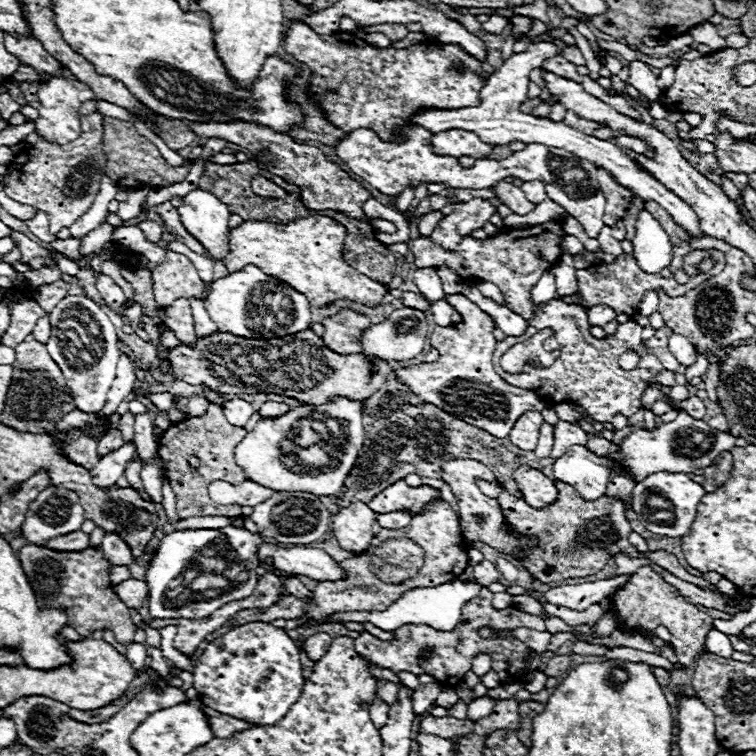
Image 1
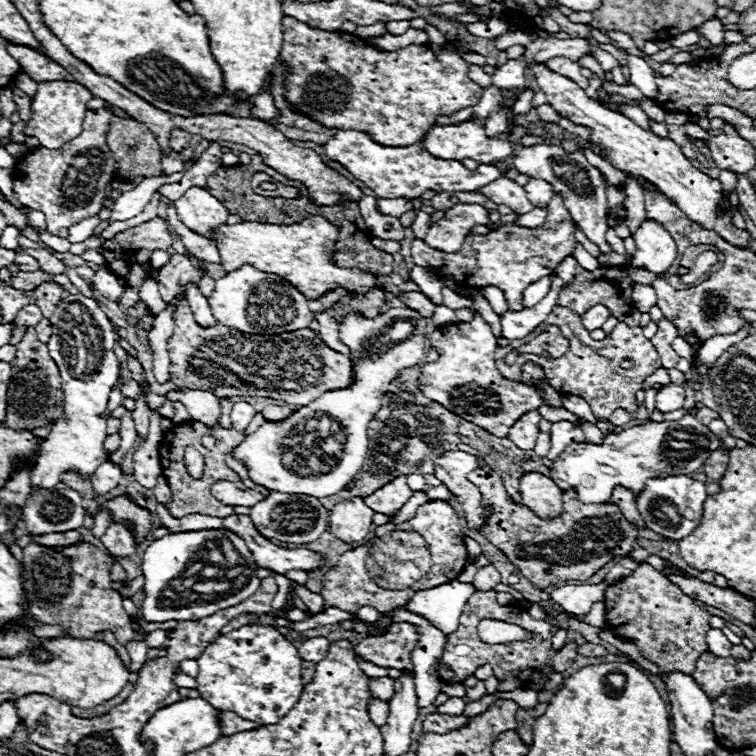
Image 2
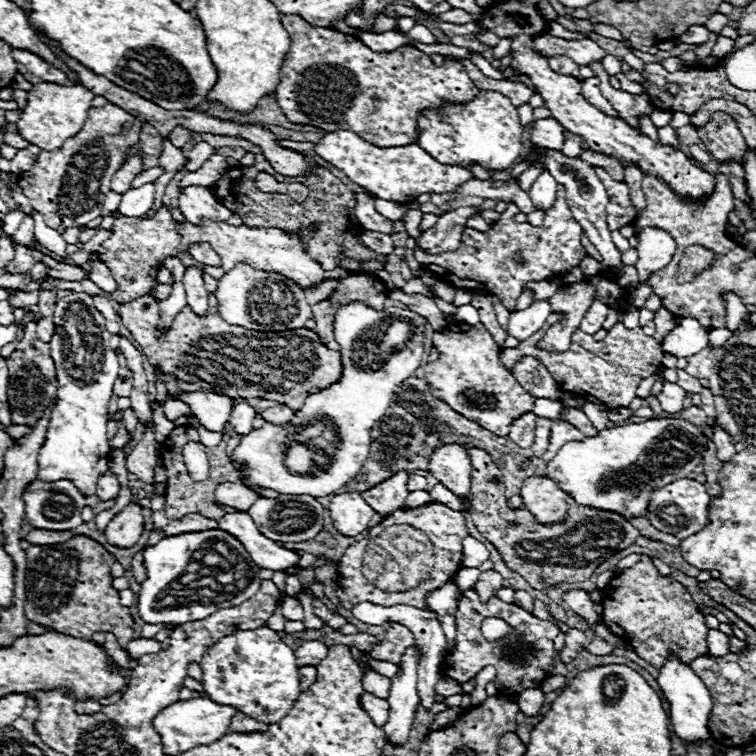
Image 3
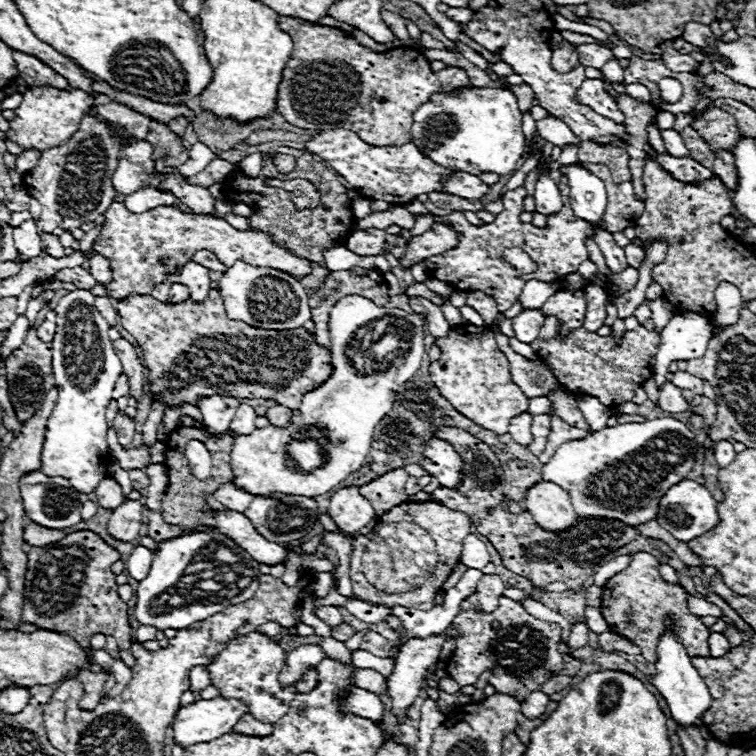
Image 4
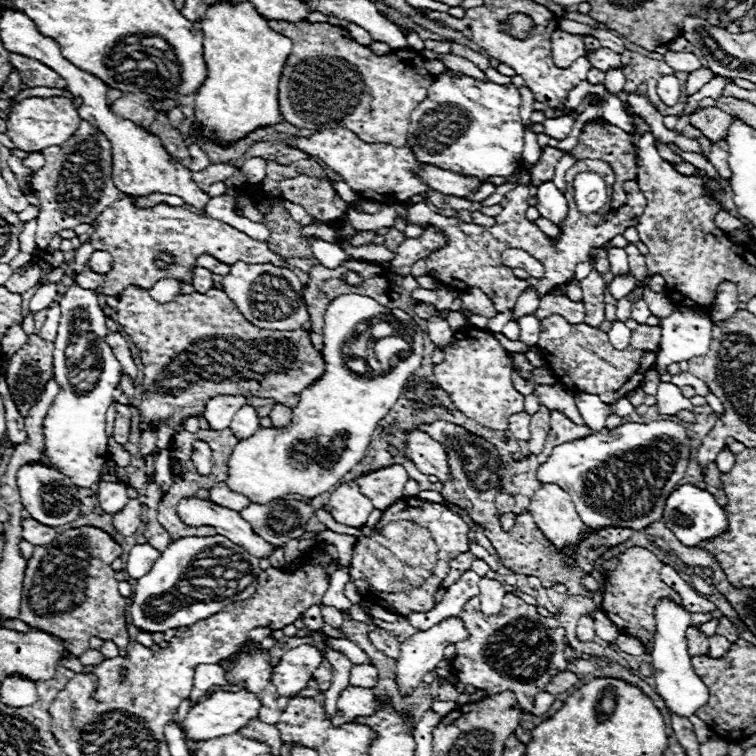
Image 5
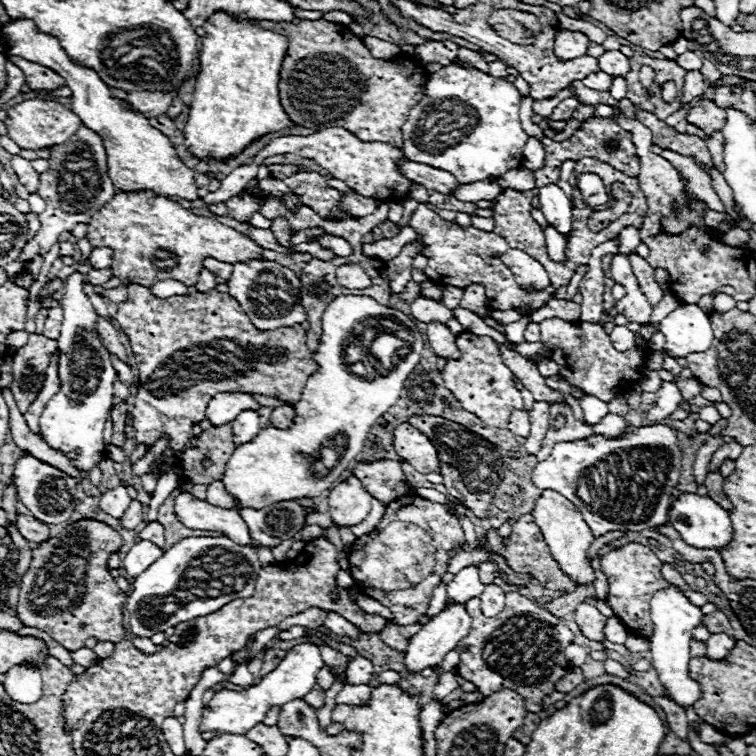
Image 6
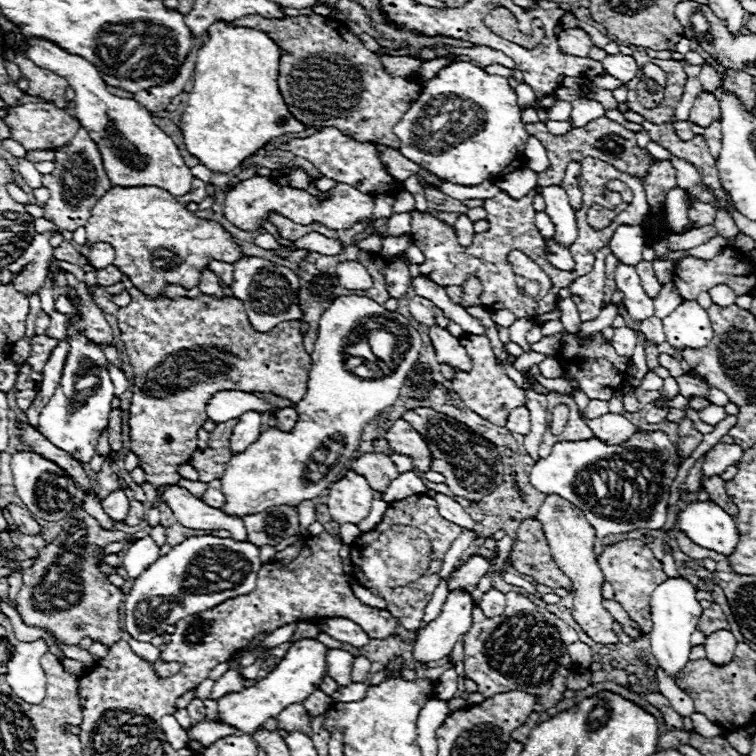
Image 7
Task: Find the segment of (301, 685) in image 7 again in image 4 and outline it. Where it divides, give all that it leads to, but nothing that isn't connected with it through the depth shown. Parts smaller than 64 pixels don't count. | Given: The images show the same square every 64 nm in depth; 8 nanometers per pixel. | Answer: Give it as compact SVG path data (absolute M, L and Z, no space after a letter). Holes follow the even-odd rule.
M318 644L298 646L296 650L288 652L286 666L280 672L280 684L284 684L284 688L288 688L288 684L300 682L300 678L308 670L314 670L324 658L326 658L326 654L322 652L322 648ZM216 696L212 700L196 700L194 704L176 712L172 722L174 738L184 748L198 742L210 742L230 734L244 714L250 712L248 706L240 700L224 700L224 696Z

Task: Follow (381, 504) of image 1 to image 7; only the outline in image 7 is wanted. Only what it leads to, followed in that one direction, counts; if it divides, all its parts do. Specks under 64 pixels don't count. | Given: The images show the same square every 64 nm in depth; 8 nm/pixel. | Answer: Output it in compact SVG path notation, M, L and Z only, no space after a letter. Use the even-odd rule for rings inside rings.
M362 452L352 460L352 470L360 472L376 492L382 492L388 482L400 474L394 462L382 452Z

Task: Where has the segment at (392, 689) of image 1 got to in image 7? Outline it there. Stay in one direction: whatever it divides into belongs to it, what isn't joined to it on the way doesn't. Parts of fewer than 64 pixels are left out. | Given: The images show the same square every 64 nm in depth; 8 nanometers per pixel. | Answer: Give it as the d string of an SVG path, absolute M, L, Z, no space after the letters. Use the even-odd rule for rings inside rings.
M356 656L352 664L352 682L368 682L370 678L370 660L364 656Z

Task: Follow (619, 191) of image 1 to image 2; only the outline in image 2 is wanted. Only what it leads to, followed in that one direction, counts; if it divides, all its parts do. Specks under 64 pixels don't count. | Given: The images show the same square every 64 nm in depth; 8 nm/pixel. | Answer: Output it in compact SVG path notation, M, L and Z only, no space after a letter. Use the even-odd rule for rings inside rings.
M606 184L606 196L608 196L608 208L614 208L614 206L620 206L626 198L624 192L618 192L614 186Z

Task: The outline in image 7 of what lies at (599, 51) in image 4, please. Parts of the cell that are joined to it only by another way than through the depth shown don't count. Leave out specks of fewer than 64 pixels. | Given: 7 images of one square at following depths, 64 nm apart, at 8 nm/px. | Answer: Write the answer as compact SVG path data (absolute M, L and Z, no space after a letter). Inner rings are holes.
M624 54L606 56L602 60L602 66L608 70L608 74L612 74L618 80L622 80L624 84L628 84L634 76L638 76L638 70L640 70L636 60L632 56L624 56Z

